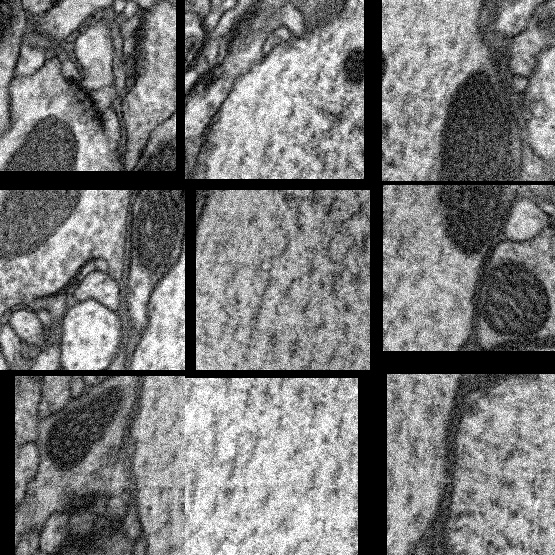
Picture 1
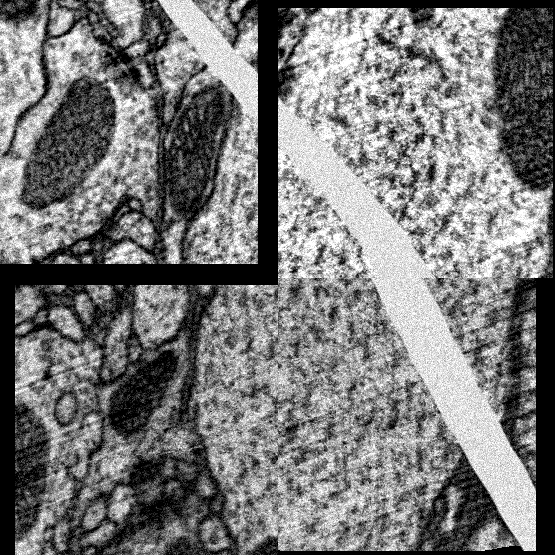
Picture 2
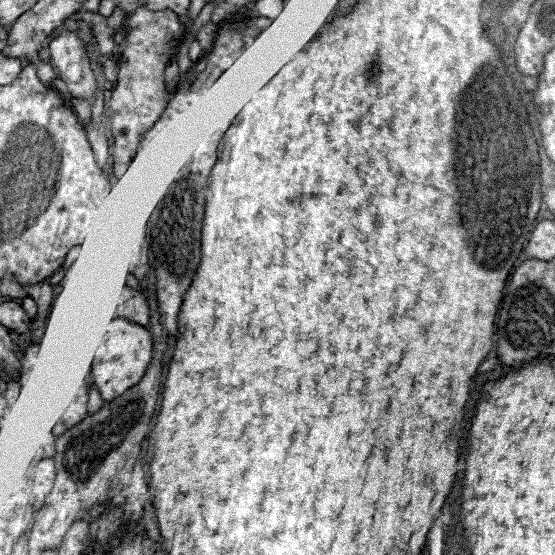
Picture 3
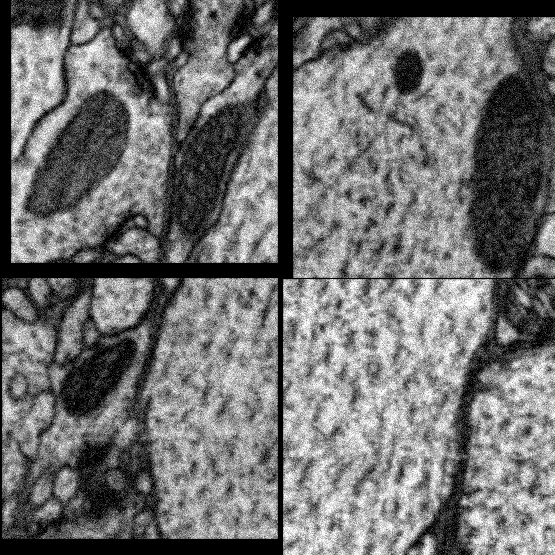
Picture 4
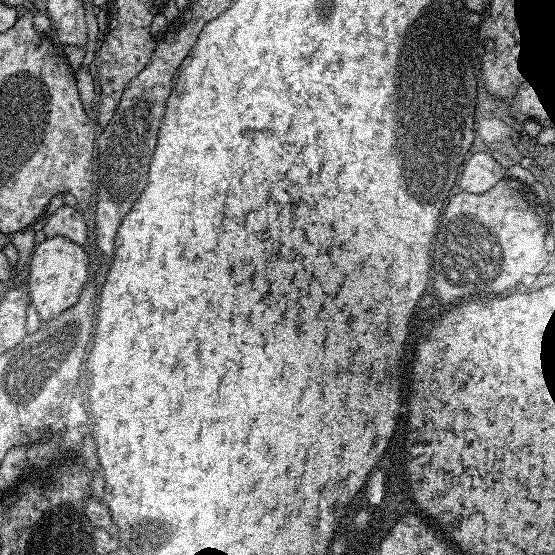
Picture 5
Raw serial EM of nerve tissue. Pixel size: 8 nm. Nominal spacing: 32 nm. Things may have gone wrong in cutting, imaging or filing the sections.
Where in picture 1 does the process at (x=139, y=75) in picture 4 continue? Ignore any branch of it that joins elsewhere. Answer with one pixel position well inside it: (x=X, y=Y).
(x=62, y=198)

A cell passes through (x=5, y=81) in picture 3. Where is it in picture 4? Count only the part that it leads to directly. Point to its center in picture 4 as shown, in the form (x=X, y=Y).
(x=86, y=26)

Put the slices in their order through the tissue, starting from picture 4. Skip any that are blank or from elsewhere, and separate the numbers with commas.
4, 2, 1, 5, 3

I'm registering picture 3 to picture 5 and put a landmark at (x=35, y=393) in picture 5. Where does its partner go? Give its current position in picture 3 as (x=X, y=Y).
(x=95, y=468)

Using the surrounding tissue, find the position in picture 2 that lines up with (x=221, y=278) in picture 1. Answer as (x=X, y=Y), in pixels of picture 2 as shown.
(x=243, y=210)

